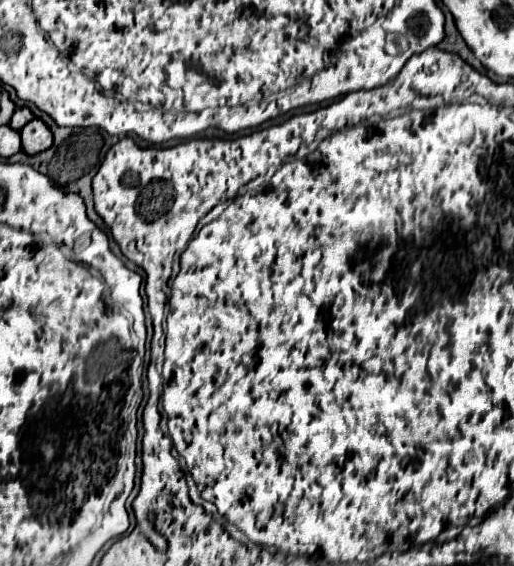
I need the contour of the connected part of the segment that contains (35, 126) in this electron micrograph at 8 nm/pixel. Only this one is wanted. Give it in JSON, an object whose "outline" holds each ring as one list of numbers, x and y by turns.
{"outline":[[35,118,21,130,21,150,29,156,47,150,51,142,53,142,53,136,43,120]]}

